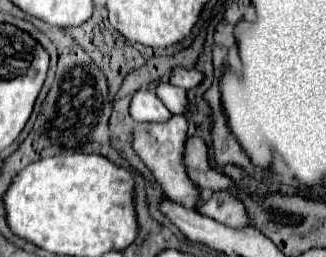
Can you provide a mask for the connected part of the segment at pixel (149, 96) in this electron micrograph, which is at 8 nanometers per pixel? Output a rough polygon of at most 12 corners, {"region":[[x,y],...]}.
{"region":[[148,89],[134,93],[130,115],[138,123],[168,121],[172,113]]}

